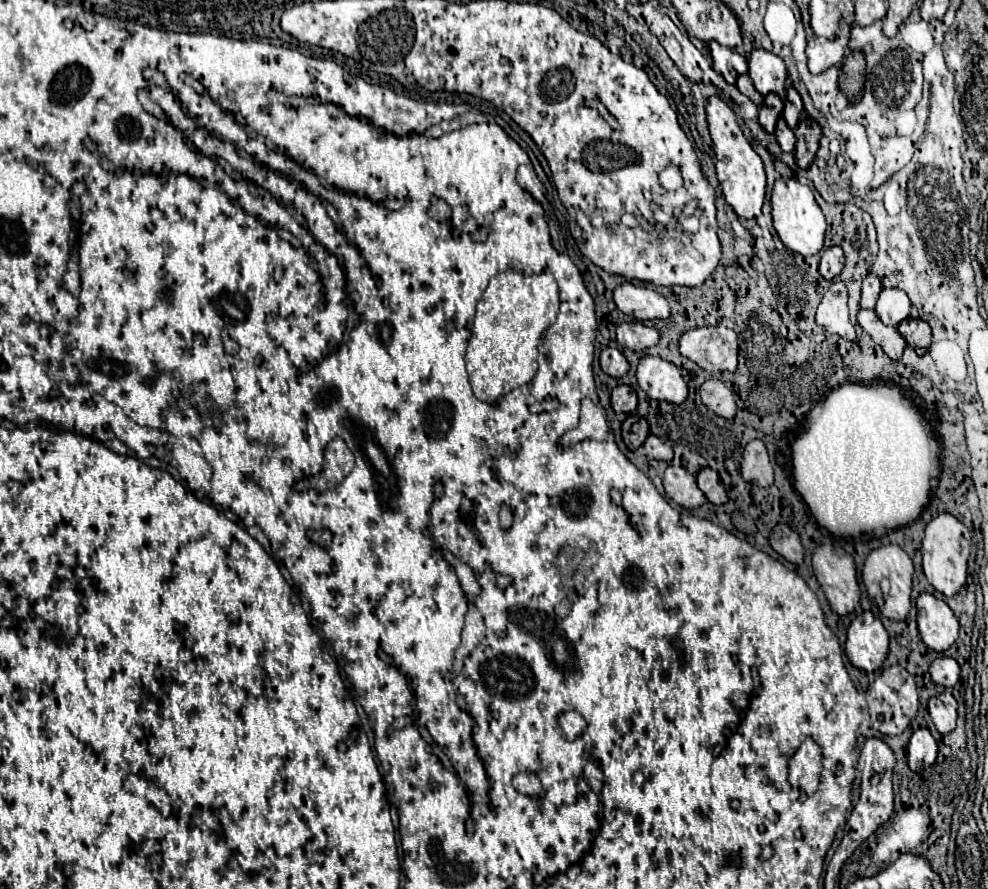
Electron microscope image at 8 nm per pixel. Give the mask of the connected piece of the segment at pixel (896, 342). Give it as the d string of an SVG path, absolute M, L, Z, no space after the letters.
M860 310L858 312L858 324L864 328L864 332L868 332L872 336L872 340L876 344L882 346L882 350L892 358L892 360L900 360L902 352L906 348L906 340L902 338L902 334L898 332L898 328L894 326L886 326L874 310Z

